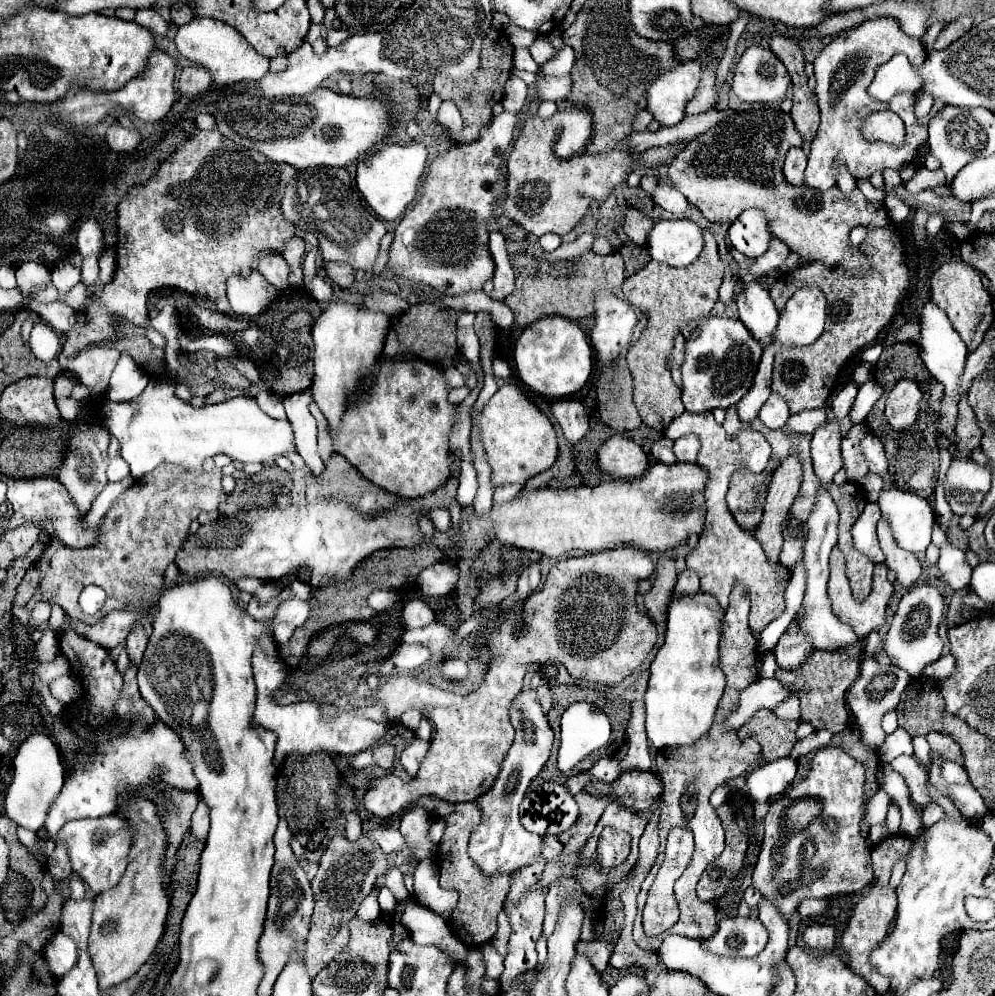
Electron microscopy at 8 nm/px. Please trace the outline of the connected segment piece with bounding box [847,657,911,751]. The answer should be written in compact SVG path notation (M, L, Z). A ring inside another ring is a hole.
M865 657L861 663L861 675L859 679L853 683L853 687L847 693L847 703L853 711L856 723L861 731L863 743L878 751L885 741L885 732L881 726L881 717L883 717L891 709L897 707L899 697L903 693L903 689L909 685L911 675L899 667L893 665L881 665L877 663L873 657Z

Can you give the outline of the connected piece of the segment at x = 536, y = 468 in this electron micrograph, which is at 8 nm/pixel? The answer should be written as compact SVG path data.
M501 385L497 389L497 393L485 403L477 419L477 427L485 457L493 471L493 487L525 483L529 477L551 469L557 459L557 437L551 421L515 385Z

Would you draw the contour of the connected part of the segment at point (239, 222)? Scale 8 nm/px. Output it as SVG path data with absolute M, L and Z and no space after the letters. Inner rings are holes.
M217 129L197 131L183 143L147 183L133 187L119 203L117 217L117 260L113 279L101 293L101 307L111 317L127 319L146 330L146 336L156 347L166 345L165 338L148 325L147 295L159 287L177 287L185 293L219 299L225 297L225 285L231 275L249 277L253 259L259 251L283 251L283 245L295 233L295 225L281 213L283 191L297 175L287 163L275 163L255 149L245 149L239 143L223 137Z

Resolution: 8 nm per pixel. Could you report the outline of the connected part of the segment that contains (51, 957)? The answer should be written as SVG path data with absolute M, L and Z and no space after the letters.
M55 933L45 945L45 963L55 977L63 977L77 961L77 945L65 933Z

